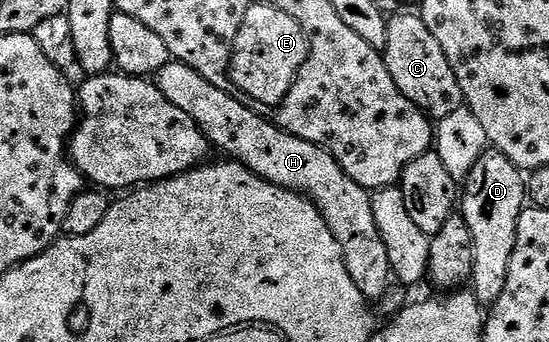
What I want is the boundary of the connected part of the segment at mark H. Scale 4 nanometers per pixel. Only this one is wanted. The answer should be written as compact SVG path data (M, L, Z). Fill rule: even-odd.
M167 62L165 68L158 72L157 85L169 104L177 104L181 112L193 116L214 149L216 146L224 150L228 159L239 162L266 182L309 199L321 212L325 224L329 224L329 232L333 232L337 244L341 244L345 268L349 268L353 284L357 284L369 300L386 297L393 286L393 271L385 240L374 220L372 195L361 188L361 184L349 180L332 154L317 144L309 144L309 140L301 140L274 126L269 118L257 116L257 112L245 108L241 100L233 100L233 96L229 96L229 92L221 92L221 88L213 88L205 76L180 62Z

